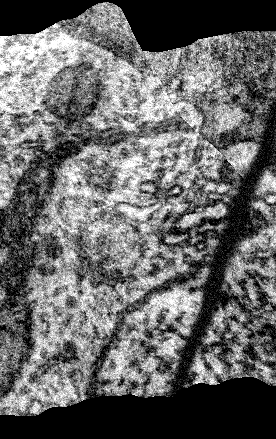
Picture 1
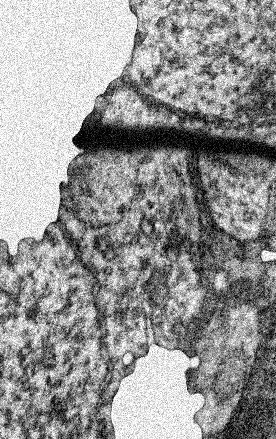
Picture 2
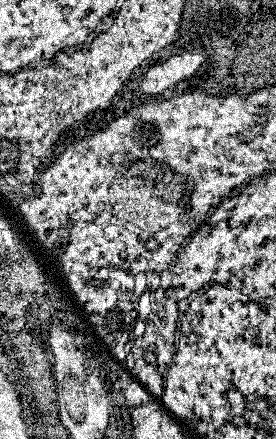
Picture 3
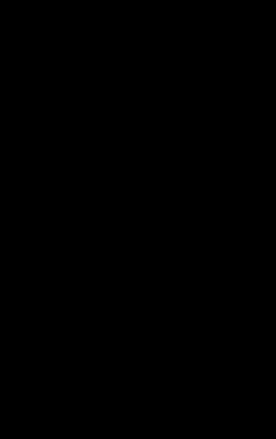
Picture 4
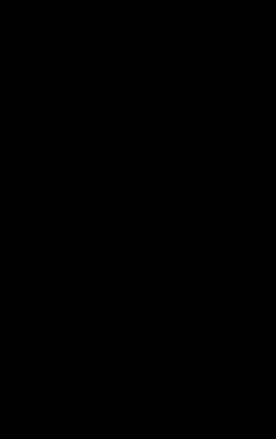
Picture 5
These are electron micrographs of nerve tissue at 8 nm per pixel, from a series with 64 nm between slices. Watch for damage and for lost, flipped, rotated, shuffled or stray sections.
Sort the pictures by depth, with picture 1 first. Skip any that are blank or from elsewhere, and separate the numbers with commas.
1, 3, 2

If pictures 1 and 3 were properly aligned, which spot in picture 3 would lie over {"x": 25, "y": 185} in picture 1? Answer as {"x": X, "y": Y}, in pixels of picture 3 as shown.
{"x": 95, "y": 112}

